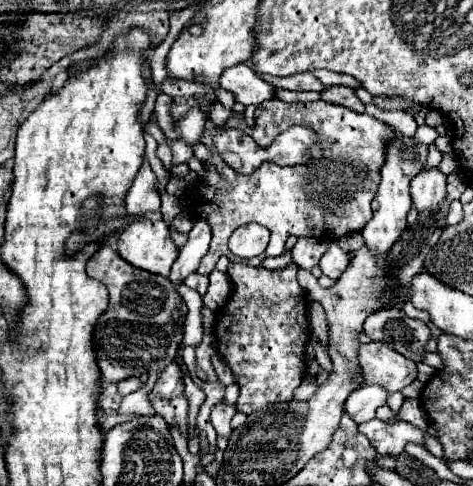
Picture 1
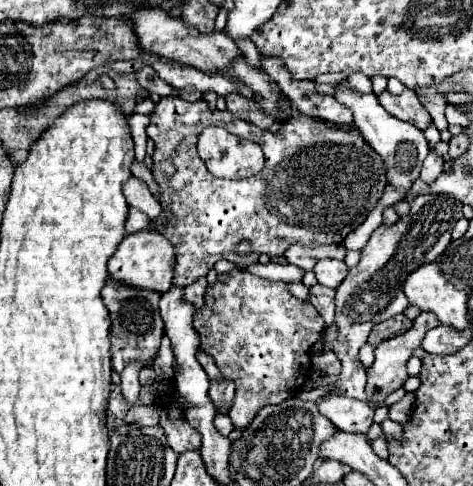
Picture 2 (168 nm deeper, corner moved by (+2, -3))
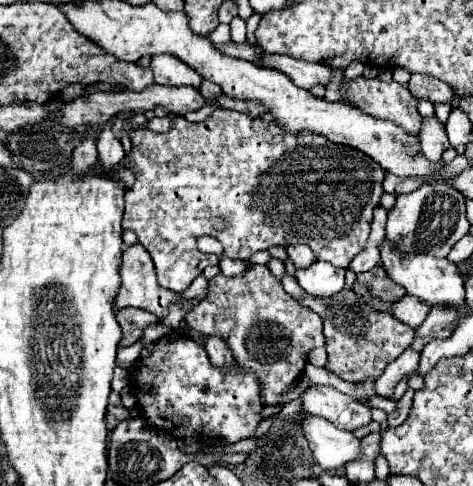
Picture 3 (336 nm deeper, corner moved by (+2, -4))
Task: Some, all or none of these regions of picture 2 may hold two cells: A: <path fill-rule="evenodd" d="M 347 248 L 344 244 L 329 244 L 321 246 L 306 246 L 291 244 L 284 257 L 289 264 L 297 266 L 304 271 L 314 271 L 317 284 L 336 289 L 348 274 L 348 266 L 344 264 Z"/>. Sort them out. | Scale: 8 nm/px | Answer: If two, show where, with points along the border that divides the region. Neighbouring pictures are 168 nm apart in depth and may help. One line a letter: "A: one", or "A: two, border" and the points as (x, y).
A: two, border (342, 261), (331, 257), (322, 258), (313, 266), (313, 269)

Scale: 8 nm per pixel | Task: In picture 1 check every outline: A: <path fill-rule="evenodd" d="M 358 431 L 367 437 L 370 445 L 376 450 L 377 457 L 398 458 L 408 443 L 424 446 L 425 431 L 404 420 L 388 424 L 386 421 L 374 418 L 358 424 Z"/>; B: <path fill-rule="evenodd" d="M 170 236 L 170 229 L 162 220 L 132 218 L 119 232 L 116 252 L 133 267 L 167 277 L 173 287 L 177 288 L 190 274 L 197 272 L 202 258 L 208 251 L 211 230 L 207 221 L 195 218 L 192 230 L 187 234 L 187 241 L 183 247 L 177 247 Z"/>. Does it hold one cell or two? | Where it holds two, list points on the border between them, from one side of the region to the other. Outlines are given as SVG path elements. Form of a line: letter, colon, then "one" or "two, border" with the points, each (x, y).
A: one
B: two, border (179, 248), (177, 257), (173, 261), (167, 277)

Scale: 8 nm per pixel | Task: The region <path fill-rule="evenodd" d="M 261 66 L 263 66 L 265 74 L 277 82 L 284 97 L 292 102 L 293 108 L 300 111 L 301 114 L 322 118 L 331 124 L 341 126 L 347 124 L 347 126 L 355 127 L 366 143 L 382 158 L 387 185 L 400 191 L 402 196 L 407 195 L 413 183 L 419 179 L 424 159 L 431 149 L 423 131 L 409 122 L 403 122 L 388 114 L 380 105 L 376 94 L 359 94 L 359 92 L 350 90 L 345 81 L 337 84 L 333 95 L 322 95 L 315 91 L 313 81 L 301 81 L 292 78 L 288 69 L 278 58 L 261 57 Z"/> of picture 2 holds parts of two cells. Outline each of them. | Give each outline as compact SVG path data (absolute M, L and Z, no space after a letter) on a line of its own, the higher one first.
M261 57L261 66L265 74L271 76L274 82L292 102L292 106L301 114L327 120L331 124L347 126L353 125L352 111L342 104L334 95L322 95L315 91L313 81L301 81L292 78L288 69L278 58Z
M345 81L337 84L333 95L342 104L348 106L349 111L352 111L352 126L360 132L366 143L382 158L386 171L387 185L400 191L402 196L407 195L413 183L416 179L419 179L424 159L426 159L431 149L423 131L420 131L419 128L409 122L403 122L388 114L380 105L376 94L359 94L359 92L350 90Z

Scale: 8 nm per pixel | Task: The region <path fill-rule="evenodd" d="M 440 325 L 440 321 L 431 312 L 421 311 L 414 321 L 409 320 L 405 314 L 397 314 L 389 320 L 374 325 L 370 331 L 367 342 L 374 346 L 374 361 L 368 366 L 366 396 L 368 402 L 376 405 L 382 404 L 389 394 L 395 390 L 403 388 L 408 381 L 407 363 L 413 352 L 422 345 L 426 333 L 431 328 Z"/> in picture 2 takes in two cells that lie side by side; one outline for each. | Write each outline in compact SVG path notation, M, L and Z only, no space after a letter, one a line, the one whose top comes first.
M421 311L419 316L414 319L412 327L405 334L399 334L399 336L383 340L382 343L374 347L374 361L371 366L368 366L367 384L365 386L368 402L380 405L389 394L392 394L392 392L399 388L403 388L404 383L408 381L409 377L407 371L408 359L422 345L426 333L438 325L440 325L440 321L436 318L436 315L431 312Z
M397 314L396 317L374 325L367 342L374 347L378 346L383 340L399 336L399 334L405 334L412 325L413 321L409 320L405 314Z

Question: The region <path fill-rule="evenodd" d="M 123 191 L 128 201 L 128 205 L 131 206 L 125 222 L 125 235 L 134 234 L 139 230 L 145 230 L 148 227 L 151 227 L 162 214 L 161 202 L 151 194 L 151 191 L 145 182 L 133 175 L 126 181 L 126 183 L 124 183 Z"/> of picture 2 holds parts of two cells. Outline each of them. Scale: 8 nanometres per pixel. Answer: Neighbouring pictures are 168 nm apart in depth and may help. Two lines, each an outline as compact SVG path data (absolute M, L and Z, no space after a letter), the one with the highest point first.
M131 176L124 183L123 191L128 205L144 212L152 223L162 214L162 205L153 194L147 184L135 176Z
M131 207L125 222L125 235L134 234L139 230L145 230L152 225L152 220L150 220L150 218L148 218L144 212Z

